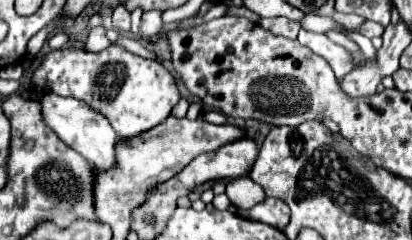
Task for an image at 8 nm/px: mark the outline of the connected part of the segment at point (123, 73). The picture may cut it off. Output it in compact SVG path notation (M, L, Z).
M109 46L103 52L87 52L61 48L51 50L33 70L29 88L35 92L53 92L83 100L93 110L103 114L119 138L133 138L161 124L171 108L181 100L175 78L157 60L135 56L119 46Z

